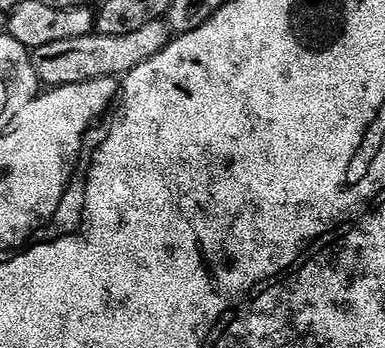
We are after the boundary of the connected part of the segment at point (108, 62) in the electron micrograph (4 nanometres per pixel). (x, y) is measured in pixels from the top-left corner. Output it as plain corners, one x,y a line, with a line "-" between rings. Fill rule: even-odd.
164,20
147,23
140,31
131,35
103,35
96,31
79,39
62,39
60,43
46,43
32,50
33,66
38,82
45,87
78,85
88,81
98,81
104,77
125,76
139,63
147,63
159,51
163,51
171,40
171,30

